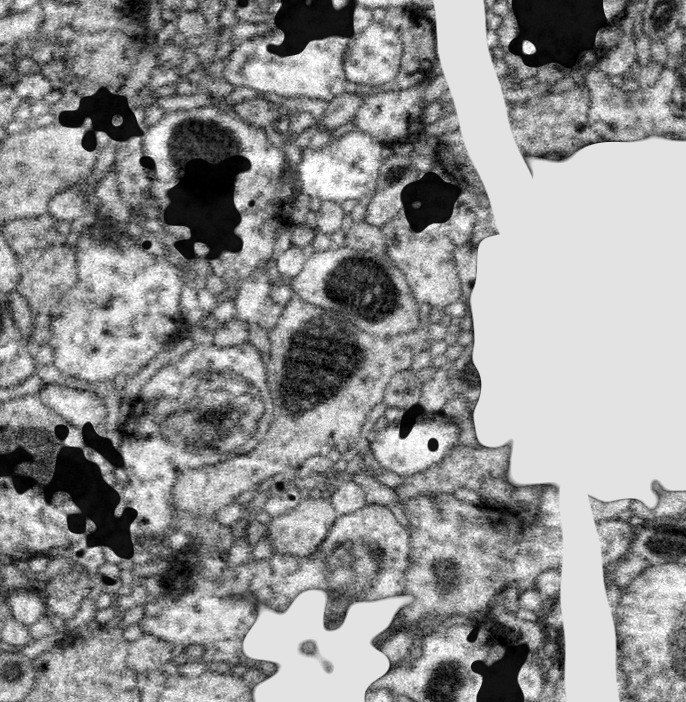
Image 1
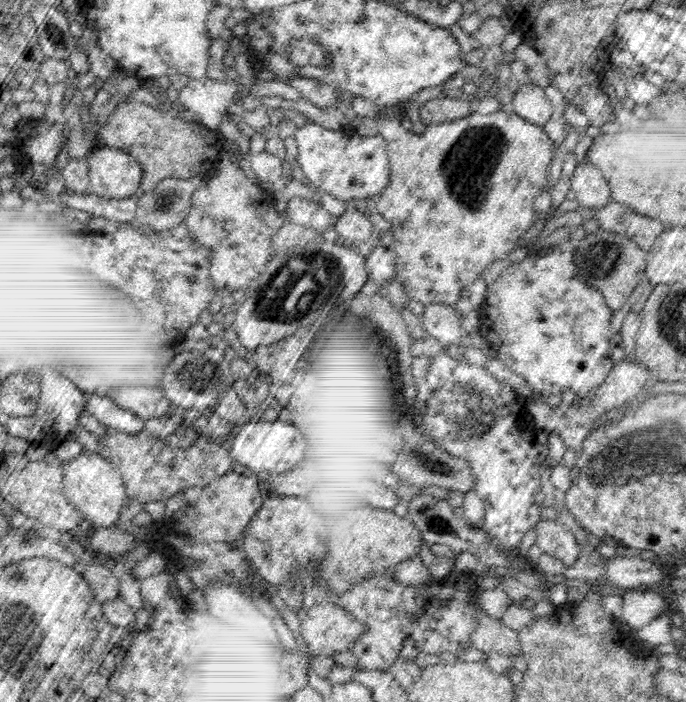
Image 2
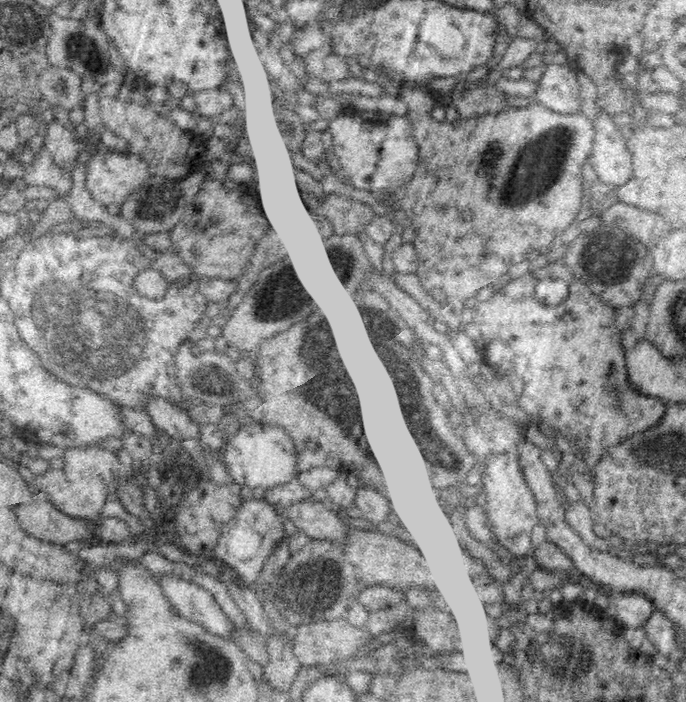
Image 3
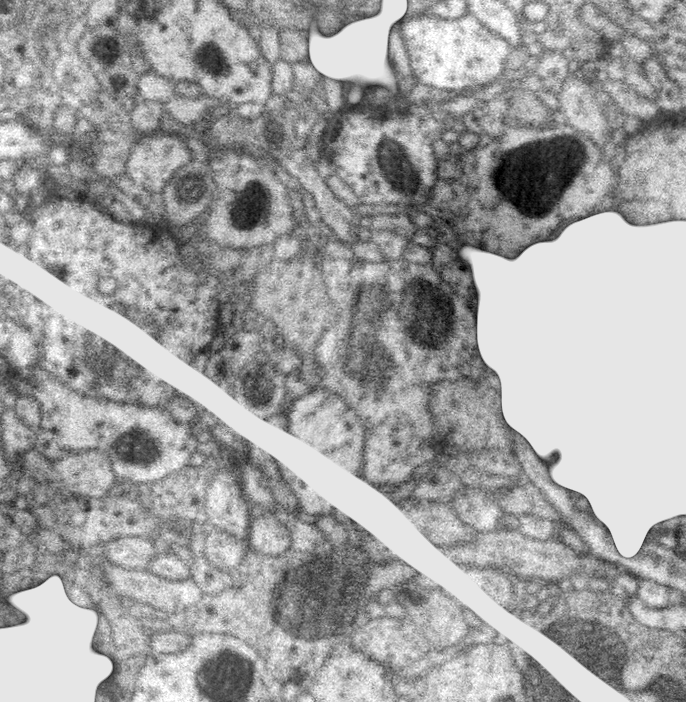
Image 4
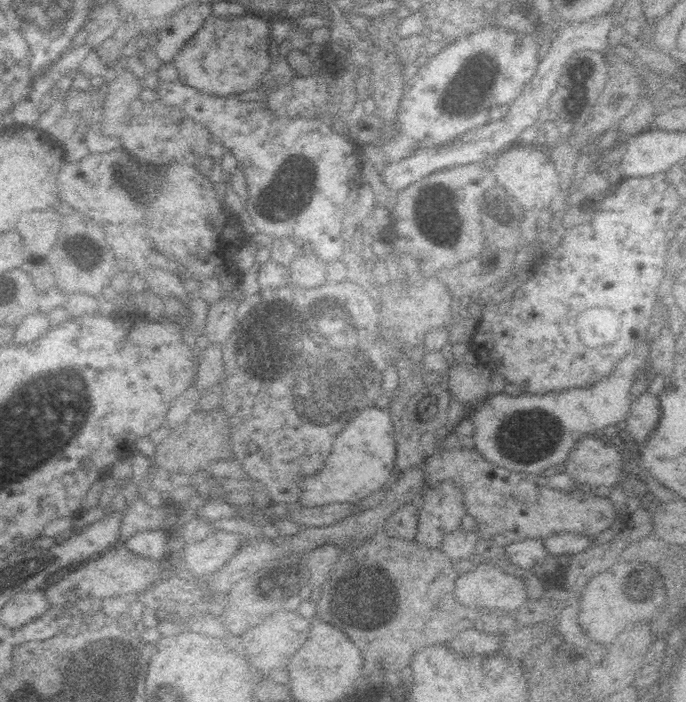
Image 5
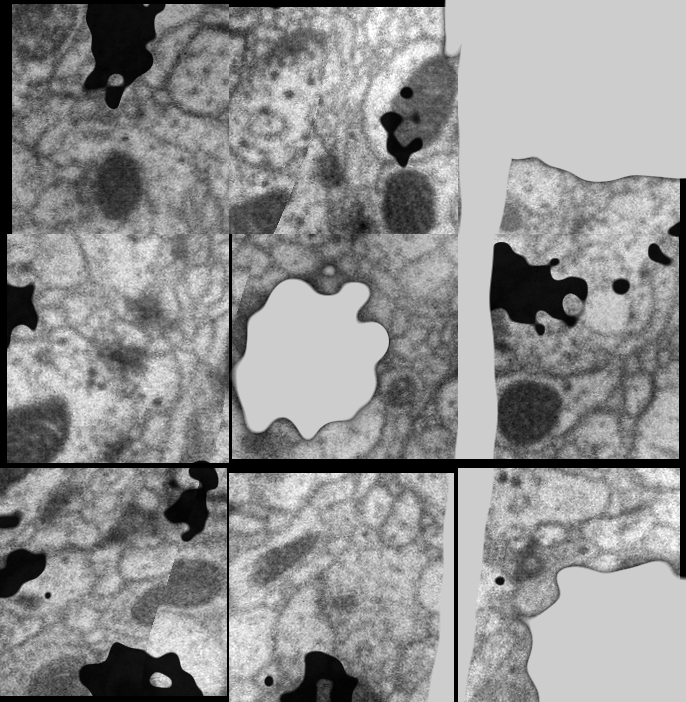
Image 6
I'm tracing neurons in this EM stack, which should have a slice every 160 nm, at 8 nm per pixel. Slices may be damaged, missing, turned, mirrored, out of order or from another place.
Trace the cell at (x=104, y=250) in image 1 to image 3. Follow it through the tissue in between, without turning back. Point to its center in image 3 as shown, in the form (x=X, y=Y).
(x=573, y=373)

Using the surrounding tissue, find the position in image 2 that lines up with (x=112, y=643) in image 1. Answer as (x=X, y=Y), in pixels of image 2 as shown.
(x=552, y=639)

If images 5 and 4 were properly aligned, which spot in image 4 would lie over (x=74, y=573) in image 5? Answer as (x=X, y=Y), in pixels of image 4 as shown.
(x=619, y=563)

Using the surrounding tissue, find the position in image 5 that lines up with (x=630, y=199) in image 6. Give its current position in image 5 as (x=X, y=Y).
(x=618, y=202)

